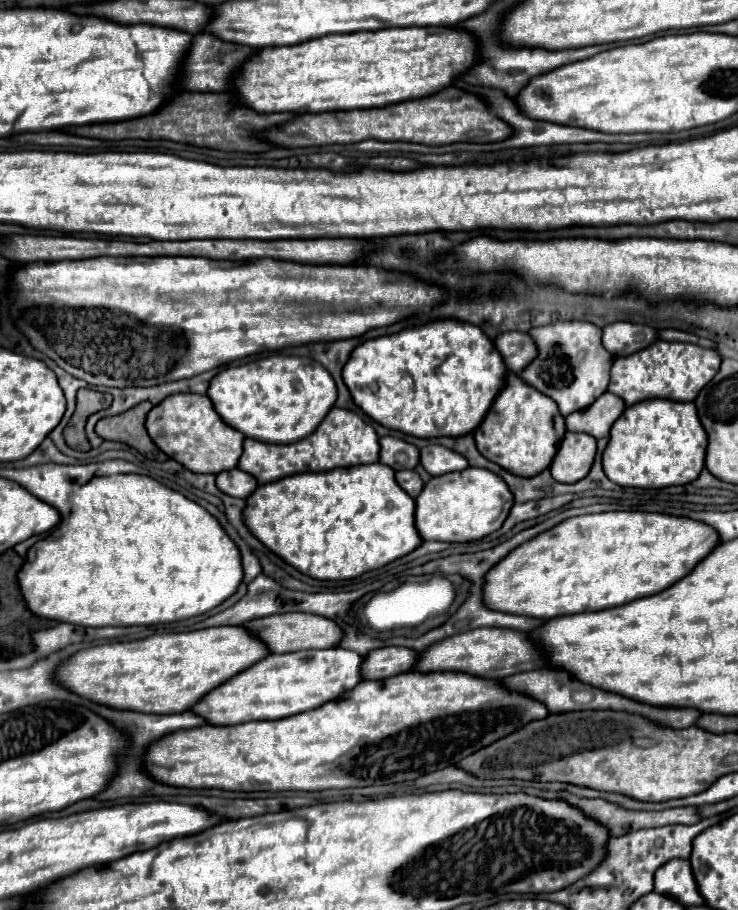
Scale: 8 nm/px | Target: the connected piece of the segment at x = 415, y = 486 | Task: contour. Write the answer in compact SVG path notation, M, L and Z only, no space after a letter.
M400 470L400 472L396 472L396 482L400 484L400 488L402 490L406 490L412 498L416 498L418 494L420 494L420 490L422 490L422 480L420 480L420 476L414 472L414 470Z

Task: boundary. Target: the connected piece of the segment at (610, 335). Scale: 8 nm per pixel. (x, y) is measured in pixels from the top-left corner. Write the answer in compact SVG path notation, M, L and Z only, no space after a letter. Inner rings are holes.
M614 322L604 328L604 348L614 356L630 356L638 350L648 348L658 340L658 332L644 324L632 322Z

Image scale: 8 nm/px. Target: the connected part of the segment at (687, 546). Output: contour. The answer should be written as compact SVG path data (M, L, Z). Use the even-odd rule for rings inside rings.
M602 512L568 518L520 544L514 552L494 564L494 568L484 576L484 604L488 604L490 610L542 620L620 606L624 602L662 592L676 580L684 578L716 544L718 534L712 532L710 526L666 514Z

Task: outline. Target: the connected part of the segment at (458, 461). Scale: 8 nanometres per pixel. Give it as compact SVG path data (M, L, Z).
M430 444L420 450L420 464L432 476L442 476L448 472L464 470L468 466L466 458L438 444Z

